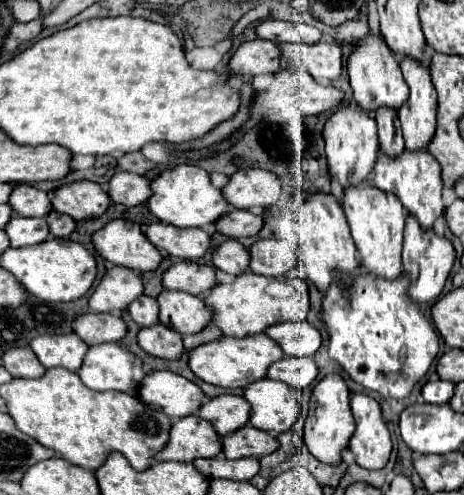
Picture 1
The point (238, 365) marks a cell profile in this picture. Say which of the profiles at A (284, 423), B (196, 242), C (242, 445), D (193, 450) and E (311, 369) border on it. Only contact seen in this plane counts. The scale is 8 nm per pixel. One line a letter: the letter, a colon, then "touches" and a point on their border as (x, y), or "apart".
A: touches (255, 381)
B: apart
C: apart
D: apart
E: touches (272, 364)

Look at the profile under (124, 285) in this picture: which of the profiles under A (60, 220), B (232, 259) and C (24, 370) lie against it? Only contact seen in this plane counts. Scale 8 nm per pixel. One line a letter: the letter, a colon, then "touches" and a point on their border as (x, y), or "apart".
A: apart
B: apart
C: apart

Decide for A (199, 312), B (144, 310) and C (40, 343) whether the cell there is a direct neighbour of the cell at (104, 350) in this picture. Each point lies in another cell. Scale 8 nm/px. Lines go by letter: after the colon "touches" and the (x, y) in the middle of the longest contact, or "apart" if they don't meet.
A: apart
B: apart
C: touches (83, 358)

